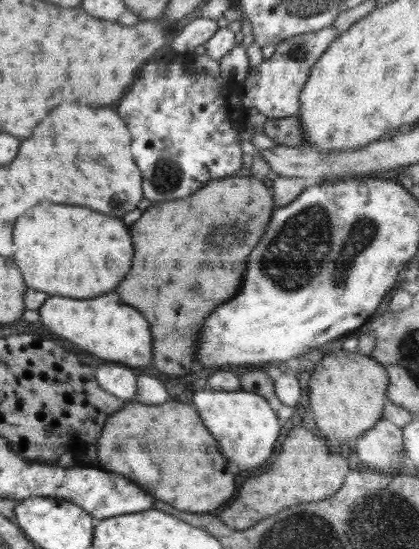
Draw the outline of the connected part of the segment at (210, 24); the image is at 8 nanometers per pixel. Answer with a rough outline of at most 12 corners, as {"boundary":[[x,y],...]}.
{"boundary":[[197,17],[173,35],[172,50],[193,56],[219,28]]}

